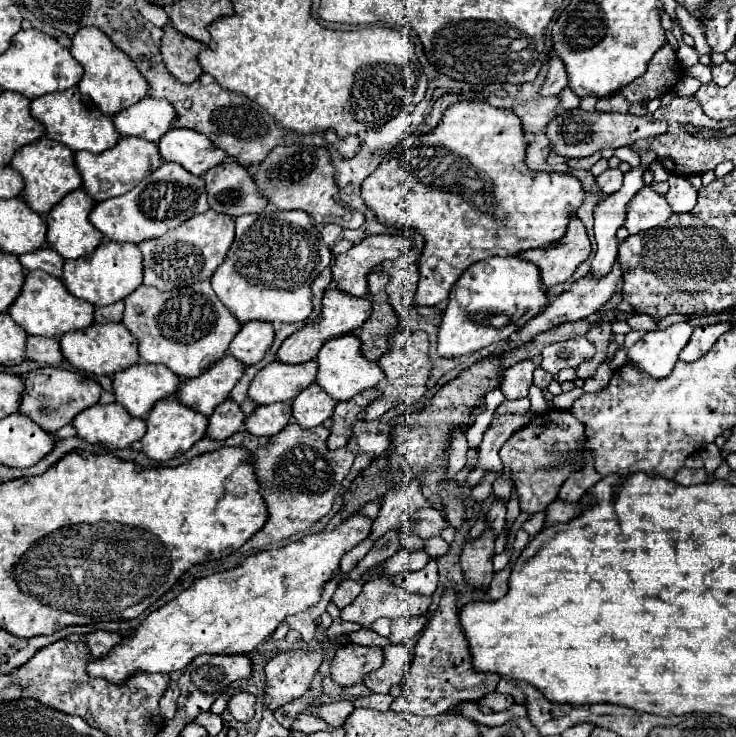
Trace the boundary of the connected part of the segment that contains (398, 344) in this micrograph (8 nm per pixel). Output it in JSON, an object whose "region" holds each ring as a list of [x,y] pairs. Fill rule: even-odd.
{"region":[[[422,330],[416,332],[398,332],[388,338],[388,350],[378,360],[380,368],[386,374],[386,382],[380,388],[382,394],[364,410],[364,420],[376,420],[386,414],[390,408],[398,404],[416,404],[428,390],[426,382],[430,376],[430,362],[428,362],[428,336]]]}

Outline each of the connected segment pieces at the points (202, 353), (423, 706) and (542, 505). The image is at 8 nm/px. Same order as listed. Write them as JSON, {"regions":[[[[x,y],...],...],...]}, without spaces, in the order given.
{"regions":[[[[210,280],[198,282],[188,288],[180,290],[170,290],[170,292],[160,292],[150,286],[140,286],[136,288],[126,300],[126,310],[122,316],[122,324],[136,336],[138,340],[138,352],[140,352],[140,362],[150,362],[150,364],[164,364],[170,368],[176,376],[180,378],[196,378],[200,376],[208,366],[212,366],[216,360],[220,360],[232,342],[232,338],[238,334],[240,324],[238,320],[224,308],[224,304],[216,298]]],[[[448,582],[444,586],[438,610],[434,612],[434,616],[430,618],[428,626],[422,630],[416,642],[416,652],[414,658],[410,660],[408,676],[404,680],[404,692],[398,698],[394,698],[390,710],[418,714],[418,716],[438,716],[448,712],[458,702],[478,700],[484,694],[496,690],[500,676],[489,672],[476,672],[472,668],[468,644],[456,620],[458,620],[456,590],[454,590],[454,582]]],[[[550,410],[538,414],[530,420],[528,426],[520,428],[516,436],[510,436],[508,442],[500,448],[500,458],[504,464],[504,472],[512,472],[514,486],[520,494],[520,510],[536,514],[546,510],[552,500],[556,500],[560,486],[568,478],[574,468],[568,468],[568,452],[574,452],[584,444],[584,424],[566,410]]]]}

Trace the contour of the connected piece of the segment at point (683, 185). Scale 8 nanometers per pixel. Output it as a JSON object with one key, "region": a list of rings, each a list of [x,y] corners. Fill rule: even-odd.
{"region":[[[670,176],[668,184],[670,184],[670,190],[666,194],[666,200],[668,200],[672,212],[674,214],[690,212],[698,198],[696,188],[684,176]]]}

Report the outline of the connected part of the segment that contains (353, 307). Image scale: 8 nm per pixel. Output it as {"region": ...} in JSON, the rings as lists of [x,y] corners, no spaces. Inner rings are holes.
{"region":[[[336,288],[334,290],[326,290],[326,294],[322,298],[320,316],[282,342],[282,346],[278,350],[278,360],[286,362],[286,364],[304,364],[304,362],[314,360],[318,350],[322,348],[322,344],[326,340],[338,338],[340,334],[350,334],[350,332],[358,330],[364,324],[364,320],[368,320],[370,312],[372,310],[370,310],[370,300],[368,298],[356,298],[356,296],[344,294],[344,292],[336,290]]]}

